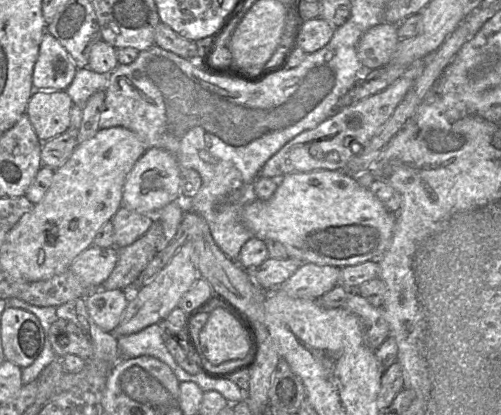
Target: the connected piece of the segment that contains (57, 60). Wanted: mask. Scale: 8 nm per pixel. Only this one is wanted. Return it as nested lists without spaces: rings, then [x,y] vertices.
[[[46,31],[33,68],[33,87],[38,90],[66,90],[73,81],[76,70],[66,49]]]

